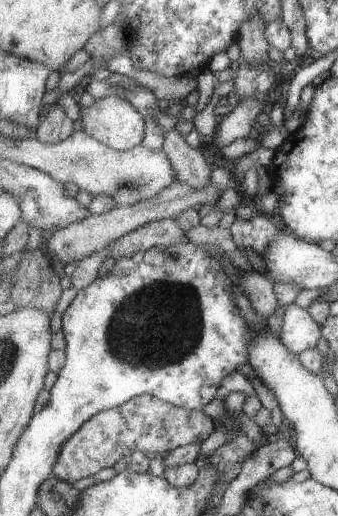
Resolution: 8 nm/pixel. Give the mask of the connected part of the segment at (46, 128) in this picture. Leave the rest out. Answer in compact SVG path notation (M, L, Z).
M52 106L40 127L35 131L36 139L44 145L54 145L68 139L74 133L74 121L66 117L60 107Z

